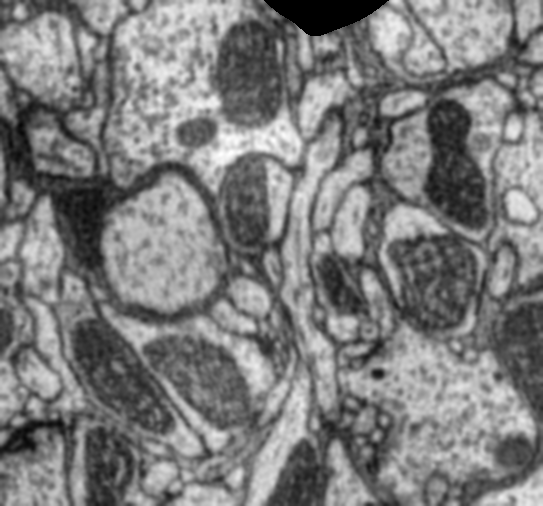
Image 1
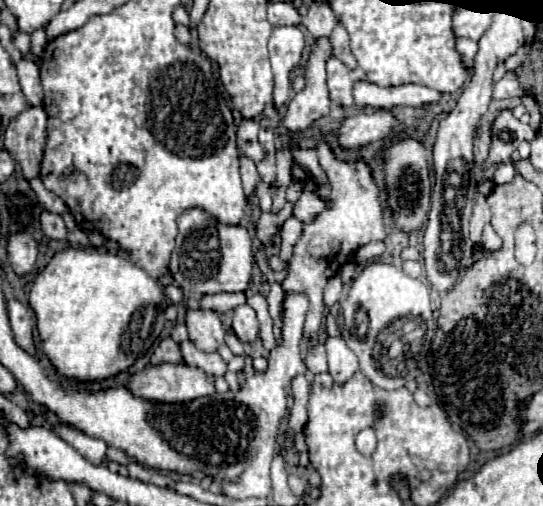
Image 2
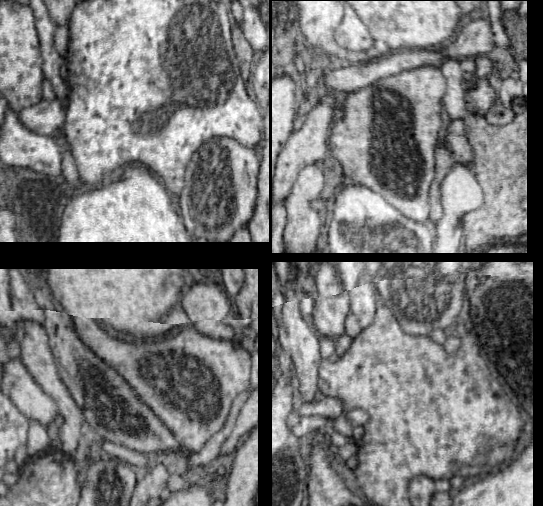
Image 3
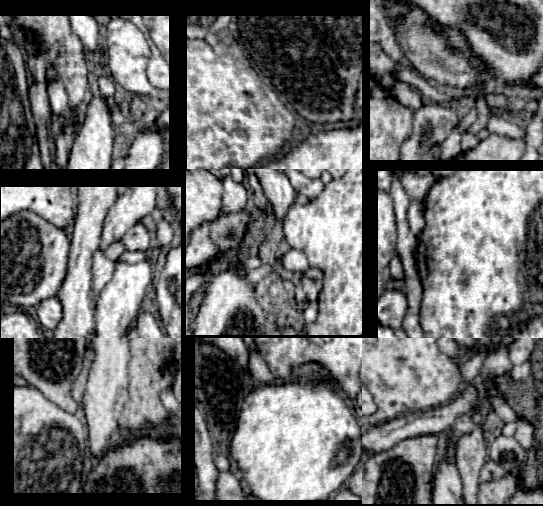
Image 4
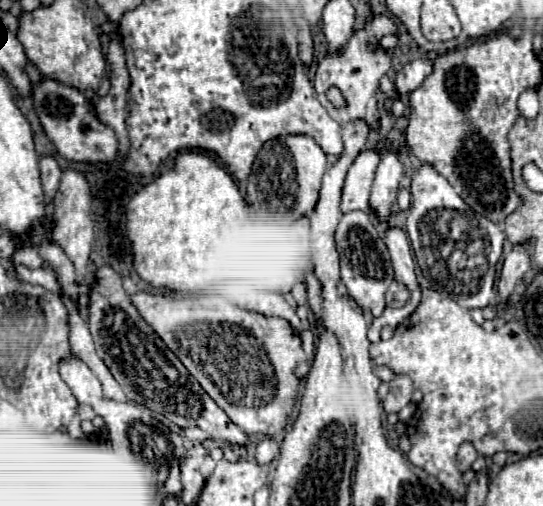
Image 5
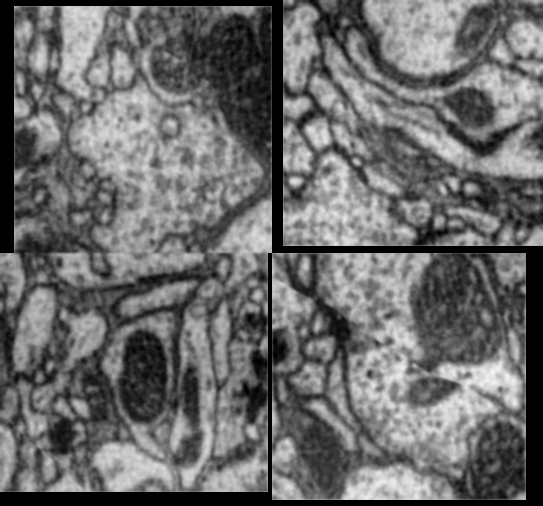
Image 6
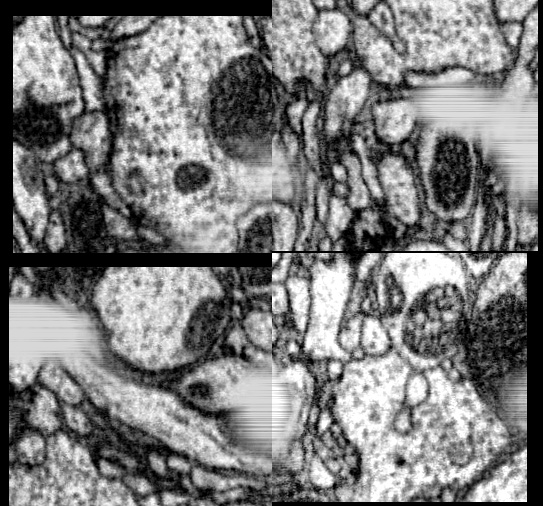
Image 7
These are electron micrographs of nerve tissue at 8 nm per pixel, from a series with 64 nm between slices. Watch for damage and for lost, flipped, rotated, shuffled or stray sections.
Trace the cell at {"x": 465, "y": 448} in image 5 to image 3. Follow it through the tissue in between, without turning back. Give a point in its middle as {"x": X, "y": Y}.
{"x": 421, "y": 490}

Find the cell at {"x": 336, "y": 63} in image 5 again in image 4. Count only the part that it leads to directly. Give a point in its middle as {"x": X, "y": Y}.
{"x": 63, "y": 147}

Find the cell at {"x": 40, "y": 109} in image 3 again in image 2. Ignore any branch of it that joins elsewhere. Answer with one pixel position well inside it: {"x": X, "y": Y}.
{"x": 1, "y": 167}

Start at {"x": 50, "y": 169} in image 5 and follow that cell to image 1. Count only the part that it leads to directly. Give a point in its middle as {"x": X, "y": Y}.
{"x": 21, "y": 195}

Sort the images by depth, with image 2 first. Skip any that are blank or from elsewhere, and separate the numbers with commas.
2, 7, 6, 4, 3, 1, 5

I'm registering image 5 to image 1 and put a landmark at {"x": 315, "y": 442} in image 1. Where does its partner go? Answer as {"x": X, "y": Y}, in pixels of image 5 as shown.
{"x": 345, "y": 420}

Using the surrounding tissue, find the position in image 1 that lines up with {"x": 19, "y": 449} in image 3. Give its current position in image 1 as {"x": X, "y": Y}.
{"x": 16, "y": 411}

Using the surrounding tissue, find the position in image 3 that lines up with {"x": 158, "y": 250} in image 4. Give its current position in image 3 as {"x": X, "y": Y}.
{"x": 330, "y": 196}

